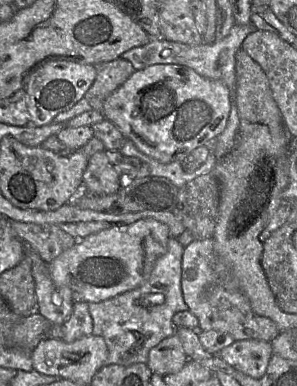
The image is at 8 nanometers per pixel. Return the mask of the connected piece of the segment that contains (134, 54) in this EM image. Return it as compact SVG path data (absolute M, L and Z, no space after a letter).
M234 24L230 33L221 40L207 44L189 45L181 42L168 41L163 38L151 38L143 46L134 47L124 52L120 58L128 60L136 70L156 64L180 64L193 69L199 75L209 79L220 79L232 90L236 84L235 55L241 48L244 39L255 27L250 24Z

